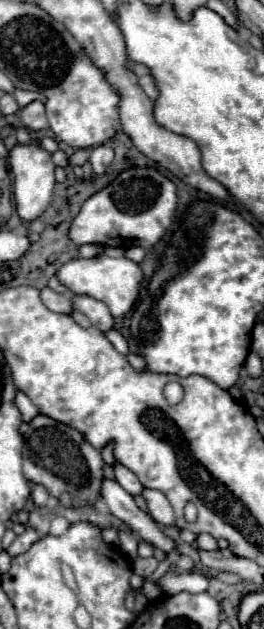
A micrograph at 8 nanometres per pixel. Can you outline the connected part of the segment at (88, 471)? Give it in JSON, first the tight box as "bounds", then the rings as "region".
{"bounds":[24,415,104,507],"region":[[[36,415],[28,423],[28,431],[24,435],[24,477],[32,483],[46,487],[52,497],[60,497],[62,493],[72,493],[74,507],[96,505],[100,499],[102,479],[104,479],[104,461],[98,449],[94,449],[76,429],[62,425],[46,415]]]}

